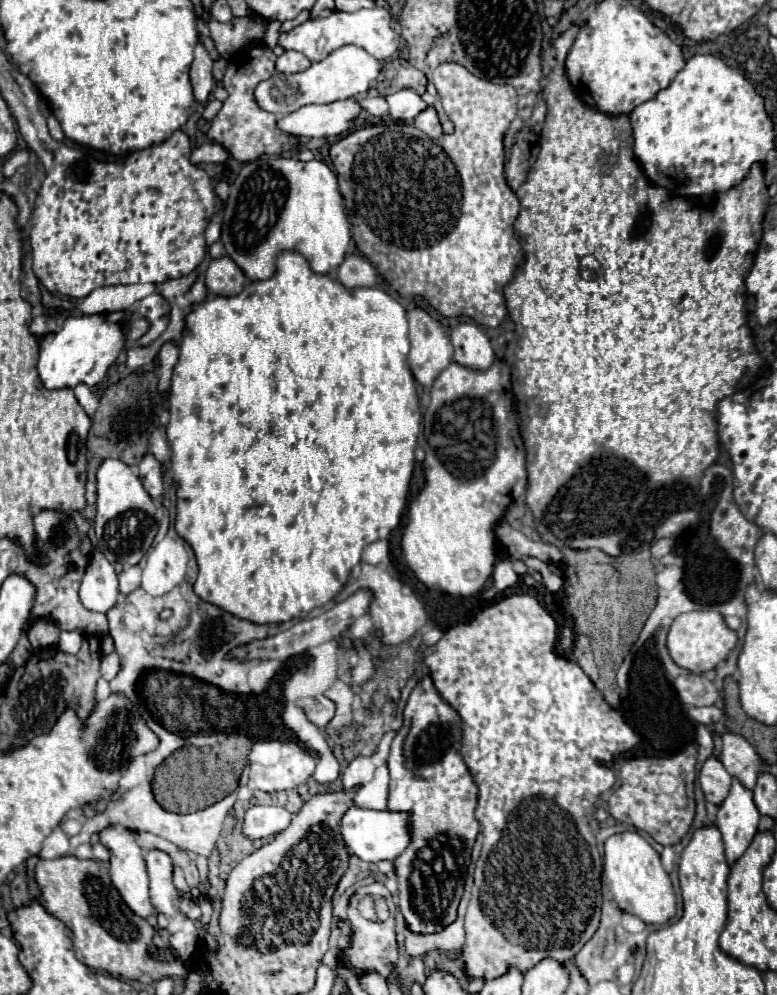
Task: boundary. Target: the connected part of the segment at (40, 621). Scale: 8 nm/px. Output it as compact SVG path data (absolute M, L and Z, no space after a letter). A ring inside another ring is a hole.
M37 618L29 624L27 628L27 636L29 636L29 642L35 650L41 650L41 648L55 648L59 644L59 626L53 622L53 620L45 620L45 618Z

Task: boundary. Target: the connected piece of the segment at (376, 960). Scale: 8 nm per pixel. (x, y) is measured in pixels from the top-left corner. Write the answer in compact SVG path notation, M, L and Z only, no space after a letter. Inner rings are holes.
M353 898L349 908L347 908L347 922L351 924L351 944L347 948L343 948L343 952L337 952L337 958L339 956L347 956L347 964L355 968L355 974L361 974L361 972L367 972L367 970L375 970L379 972L381 976L389 976L397 964L397 940L395 940L395 906L391 902L391 898L387 898L387 904L389 904L389 912L391 916L383 922L373 922L373 920L367 920L361 916L359 912L359 900Z

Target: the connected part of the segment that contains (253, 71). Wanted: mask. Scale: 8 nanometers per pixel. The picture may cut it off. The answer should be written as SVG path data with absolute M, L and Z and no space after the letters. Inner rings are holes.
M251 48L245 56L231 60L225 70L223 86L229 92L229 98L223 102L223 108L213 120L209 128L209 138L221 144L239 162L253 162L263 154L271 156L271 154L281 154L285 150L285 140L281 140L285 134L275 126L275 116L263 112L253 98L253 90L257 82L267 80L275 74L275 60L277 56L271 50Z

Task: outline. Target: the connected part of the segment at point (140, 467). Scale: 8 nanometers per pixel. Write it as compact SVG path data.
M145 454L145 458L137 464L137 474L149 492L151 498L161 498L163 496L163 480L161 480L161 464L151 456Z

